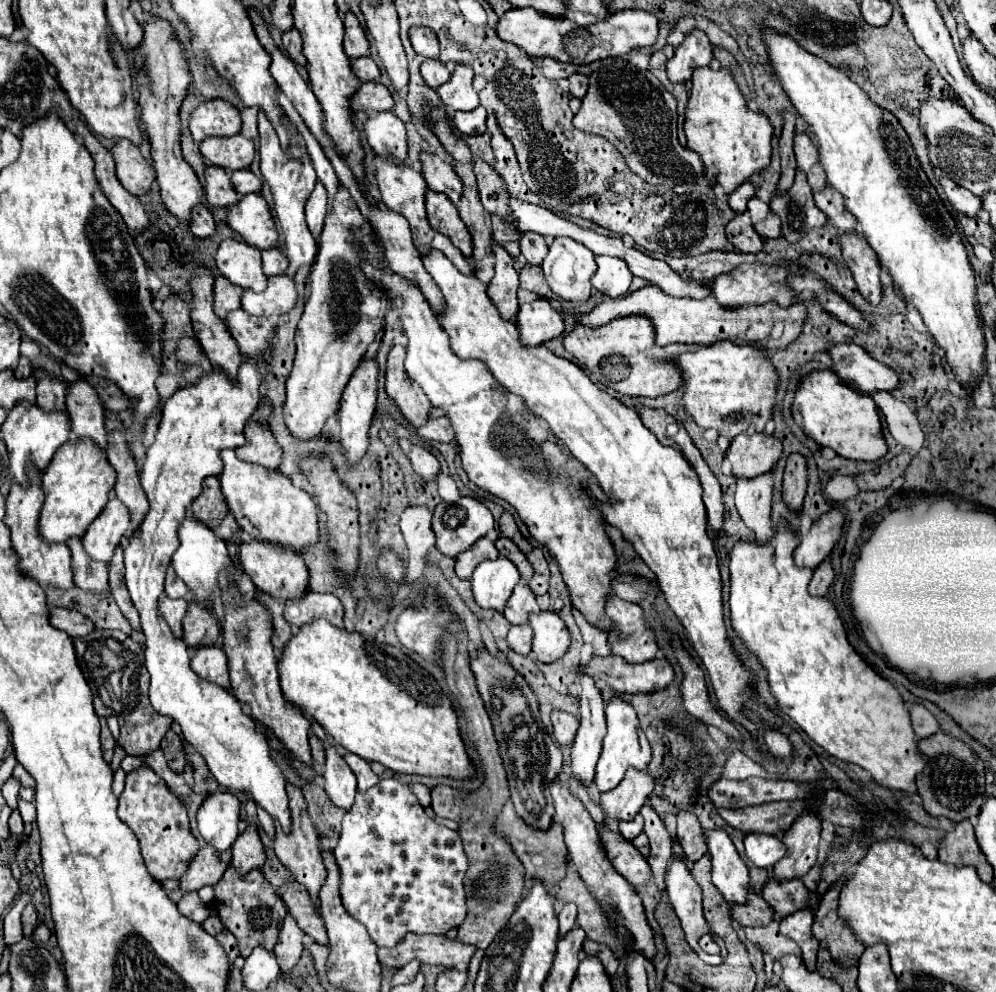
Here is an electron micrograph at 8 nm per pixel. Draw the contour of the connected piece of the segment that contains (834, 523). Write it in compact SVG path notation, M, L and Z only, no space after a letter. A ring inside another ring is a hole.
M830 510L822 514L810 528L806 536L800 538L800 544L794 550L794 564L798 568L814 570L834 548L842 534L842 514Z

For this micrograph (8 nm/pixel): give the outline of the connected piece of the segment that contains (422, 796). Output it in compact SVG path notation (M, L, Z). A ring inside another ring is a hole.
M412 782L412 784L410 784L410 790L416 794L418 802L420 802L424 808L428 808L428 806L430 806L430 788L426 788L424 784Z

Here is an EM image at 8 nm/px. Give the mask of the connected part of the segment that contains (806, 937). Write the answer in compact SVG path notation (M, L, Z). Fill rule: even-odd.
M812 910L794 912L792 916L788 916L780 922L780 934L792 938L800 946L802 960L810 972L816 970L816 952L818 952L818 942L814 940L814 936L810 932L812 922L814 922Z

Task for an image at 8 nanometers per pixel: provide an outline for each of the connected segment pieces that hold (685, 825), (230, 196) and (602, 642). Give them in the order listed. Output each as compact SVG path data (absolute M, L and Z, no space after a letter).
M686 810L678 812L676 840L682 846L688 864L698 862L708 852L706 842L704 842L704 830L700 828L700 822L692 812L686 812Z
M206 166L204 170L204 192L206 192L206 202L210 206L232 206L238 202L238 194L232 188L232 182L226 174L224 168L216 166Z
M574 608L574 618L576 618L576 624L578 624L580 632L582 632L584 642L592 644L596 656L608 656L608 654L612 654L610 648L608 648L608 642L606 642L606 636L608 636L608 634L606 634L604 630L592 626L578 608Z

